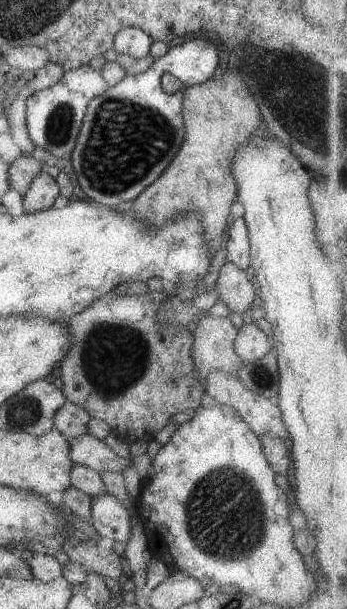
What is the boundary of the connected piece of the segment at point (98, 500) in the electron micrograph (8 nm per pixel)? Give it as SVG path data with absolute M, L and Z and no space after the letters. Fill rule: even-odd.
M108 492L91 497L89 523L99 537L126 543L130 533L129 514L118 498Z

